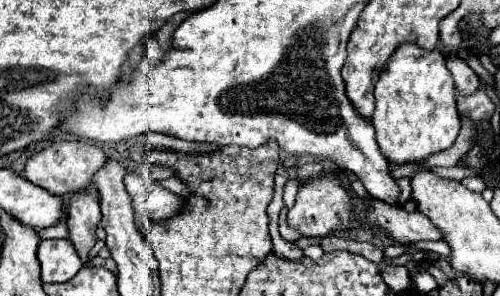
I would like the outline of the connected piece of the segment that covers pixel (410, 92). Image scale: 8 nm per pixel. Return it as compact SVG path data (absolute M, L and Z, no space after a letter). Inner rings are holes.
M401 43L381 69L375 85L375 115L371 115L371 123L377 131L381 153L391 163L419 163L455 143L461 123L447 59L449 53L445 49L435 47L433 51L425 51L415 43Z

